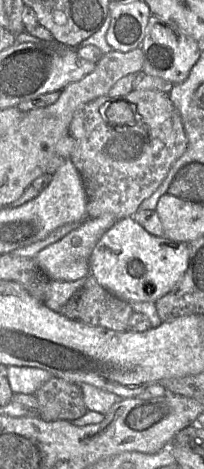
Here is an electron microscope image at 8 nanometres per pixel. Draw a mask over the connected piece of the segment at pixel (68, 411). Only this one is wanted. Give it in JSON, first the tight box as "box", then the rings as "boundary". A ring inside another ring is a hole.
{"box":[35,377,88,422],"boundary":[[[52,377],[35,393],[39,403],[39,417],[47,422],[72,422],[88,411],[80,385]]]}

